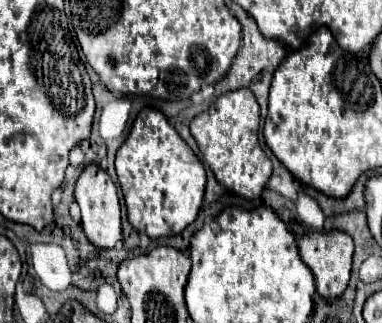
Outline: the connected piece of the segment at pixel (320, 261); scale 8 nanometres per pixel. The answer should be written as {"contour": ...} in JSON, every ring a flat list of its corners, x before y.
{"contour":[[330,230,330,232,312,232,304,234,298,242,300,256,306,262,306,266,312,270,316,278,316,290,324,298,338,298,350,280,350,268,352,268,352,254,354,254,354,242,346,232]]}

